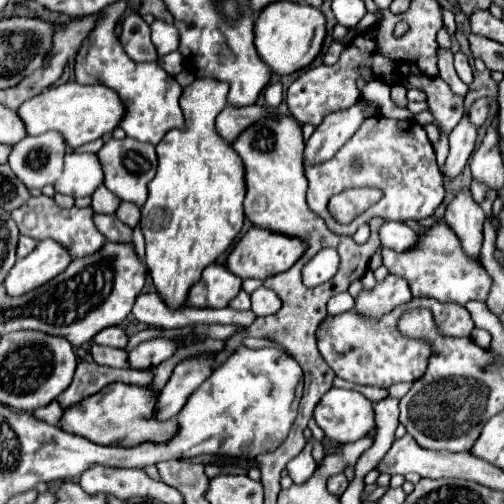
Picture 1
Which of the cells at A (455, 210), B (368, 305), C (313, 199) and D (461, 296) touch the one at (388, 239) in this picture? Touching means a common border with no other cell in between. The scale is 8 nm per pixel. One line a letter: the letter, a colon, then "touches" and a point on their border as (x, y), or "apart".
A: apart
B: apart
C: touches (394, 220)
D: touches (403, 251)

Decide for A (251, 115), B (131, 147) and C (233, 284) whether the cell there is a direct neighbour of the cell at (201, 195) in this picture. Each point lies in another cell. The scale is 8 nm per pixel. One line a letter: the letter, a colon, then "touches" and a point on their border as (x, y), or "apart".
A: touches (216, 128)
B: touches (153, 177)
C: touches (196, 281)

